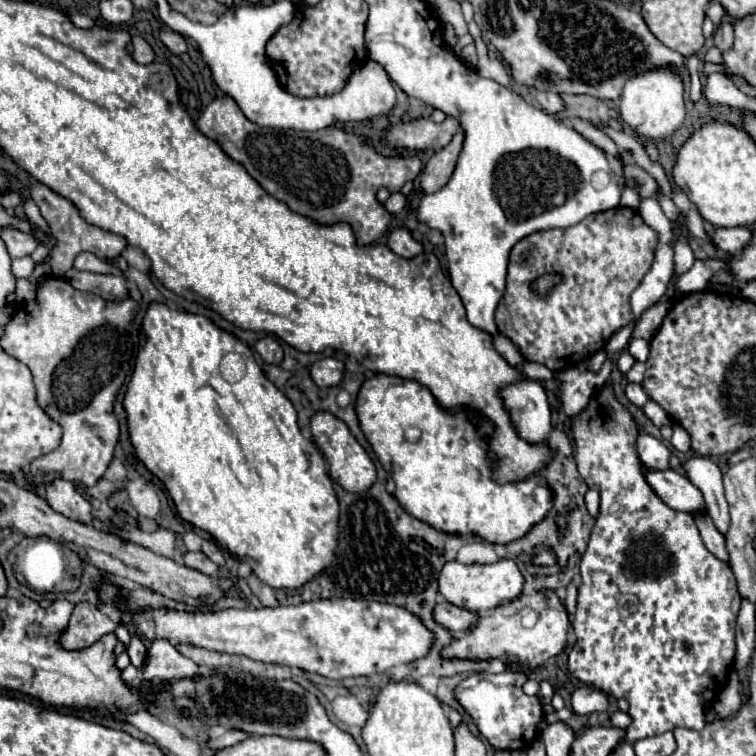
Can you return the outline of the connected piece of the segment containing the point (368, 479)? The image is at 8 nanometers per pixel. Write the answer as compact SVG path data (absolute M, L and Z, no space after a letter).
M318 410L318 414L314 414L314 418L310 418L308 424L314 442L318 444L318 448L322 450L322 454L328 460L328 468L330 468L330 478L340 484L346 492L364 492L366 488L372 486L372 482L376 480L376 468L374 462L370 460L370 456L366 454L366 450L356 442L356 438L350 434L348 426L336 418L330 412Z

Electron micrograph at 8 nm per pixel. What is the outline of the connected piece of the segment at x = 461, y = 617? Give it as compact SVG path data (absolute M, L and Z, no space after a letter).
M440 600L436 606L434 606L434 620L442 626L446 626L451 632L453 637L464 636L469 630L470 626L474 624L476 620L476 614L468 612L468 610L462 610L446 600Z

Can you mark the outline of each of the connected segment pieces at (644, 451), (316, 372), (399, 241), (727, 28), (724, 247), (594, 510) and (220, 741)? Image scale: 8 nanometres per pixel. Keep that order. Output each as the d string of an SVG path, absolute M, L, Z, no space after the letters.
M640 432L636 448L638 448L638 456L646 468L654 468L654 470L668 468L670 450L660 440L656 440L654 436Z
M322 358L310 366L310 378L318 386L336 386L342 380L344 364L338 362L336 358Z
M402 226L390 230L390 234L388 234L388 246L390 246L390 250L394 250L402 258L414 258L416 254L422 252L422 244L418 244L410 236L410 232L406 228L402 228Z
M724 20L718 28L716 28L716 34L714 34L714 44L722 50L722 52L728 52L732 48L732 42L734 42L734 28L728 20Z
M736 226L736 228L714 228L712 232L712 242L718 250L726 252L726 254L736 254L740 252L752 238L752 232L744 226Z
M588 488L586 492L586 508L592 516L598 516L598 506L600 506L600 492L596 488Z
M218 728L218 730L214 732L214 736L208 740L208 748L220 750L220 748L238 744L238 742L244 740L246 736L248 736L248 734L242 732L242 730L226 730L226 728Z

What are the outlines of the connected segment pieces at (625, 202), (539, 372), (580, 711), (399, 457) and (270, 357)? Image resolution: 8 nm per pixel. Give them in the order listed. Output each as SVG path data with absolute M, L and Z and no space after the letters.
M626 184L624 190L622 190L622 200L620 200L620 204L622 204L622 206L628 206L628 208L632 208L632 210L638 210L640 200L642 200L642 198L640 198L638 190L636 190L634 186Z
M524 362L524 374L526 378L530 380L548 380L548 378L554 378L554 372L548 370L544 364L538 364L538 362Z
M582 686L572 692L572 712L578 716L602 712L606 708L608 708L606 694L594 686Z
M376 374L368 378L356 396L356 416L360 422L360 430L370 442L380 464L388 474L392 474L396 482L394 496L398 498L400 506L408 514L434 526L436 530L448 534L476 534L492 544L508 544L522 538L530 530L530 526L540 522L552 508L552 494L542 476L532 476L524 482L504 486L494 482L490 478L492 468L486 458L484 442L490 434L490 426L486 422L472 424L468 414L464 414L462 410L444 412L436 404L432 392L414 380L402 380L388 374Z
M272 336L260 338L254 348L256 348L256 352L260 354L260 358L262 358L266 364L280 364L282 358L284 358L282 346L280 346Z

